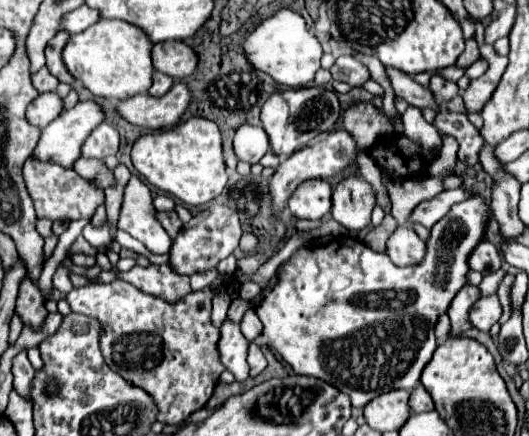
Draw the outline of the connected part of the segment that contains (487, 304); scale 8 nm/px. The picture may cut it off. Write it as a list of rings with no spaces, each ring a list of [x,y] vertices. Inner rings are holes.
[[[496,294],[480,298],[470,308],[470,322],[474,328],[478,328],[482,332],[488,332],[490,326],[500,320],[500,316],[502,316],[502,306],[500,306],[500,300]]]

